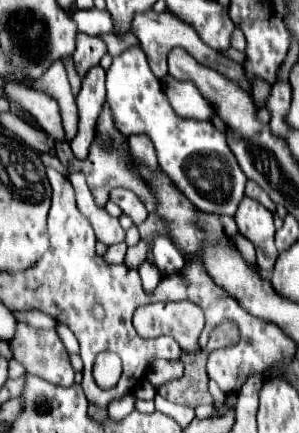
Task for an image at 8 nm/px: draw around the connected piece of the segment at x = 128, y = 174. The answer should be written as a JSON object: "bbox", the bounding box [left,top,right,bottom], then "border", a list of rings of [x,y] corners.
{"bbox":[57,102,153,212],"border":[[[105,102],[103,110],[101,110],[101,118],[97,122],[96,137],[91,144],[91,152],[85,160],[77,160],[69,148],[67,142],[57,142],[57,154],[59,154],[59,160],[63,162],[63,166],[69,170],[69,172],[83,172],[87,176],[87,184],[97,200],[97,206],[105,206],[109,197],[109,192],[113,188],[129,188],[133,190],[141,202],[145,204],[147,210],[153,212],[153,194],[149,194],[149,190],[145,190],[145,182],[141,182],[141,178],[137,178],[137,170],[133,169],[132,156],[128,152],[129,144],[127,138],[125,138],[118,130],[113,126],[113,114],[109,114],[109,104]]]}

